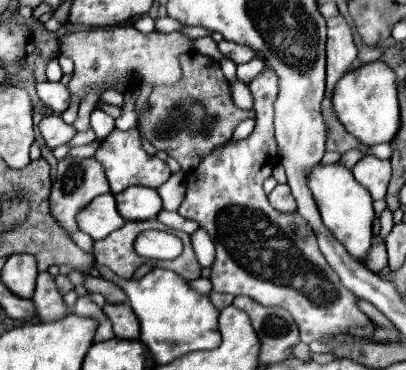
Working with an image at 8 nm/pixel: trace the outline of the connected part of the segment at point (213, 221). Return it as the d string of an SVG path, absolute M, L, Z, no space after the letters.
M264 70L256 80L250 84L250 92L254 96L254 112L256 112L256 128L244 140L230 140L220 148L214 148L186 178L186 198L178 212L184 218L196 220L214 240L216 244L216 262L212 266L212 284L216 292L226 292L232 296L248 296L262 306L282 306L286 308L300 328L302 342L310 344L324 336L334 334L348 334L352 330L366 330L368 334L356 336L370 336L374 332L372 320L360 312L356 306L356 296L348 292L330 264L324 260L316 236L308 222L300 214L282 214L274 210L262 190L262 182L272 174L274 166L278 164L278 146L274 140L274 102L278 96L278 78L272 70Z

